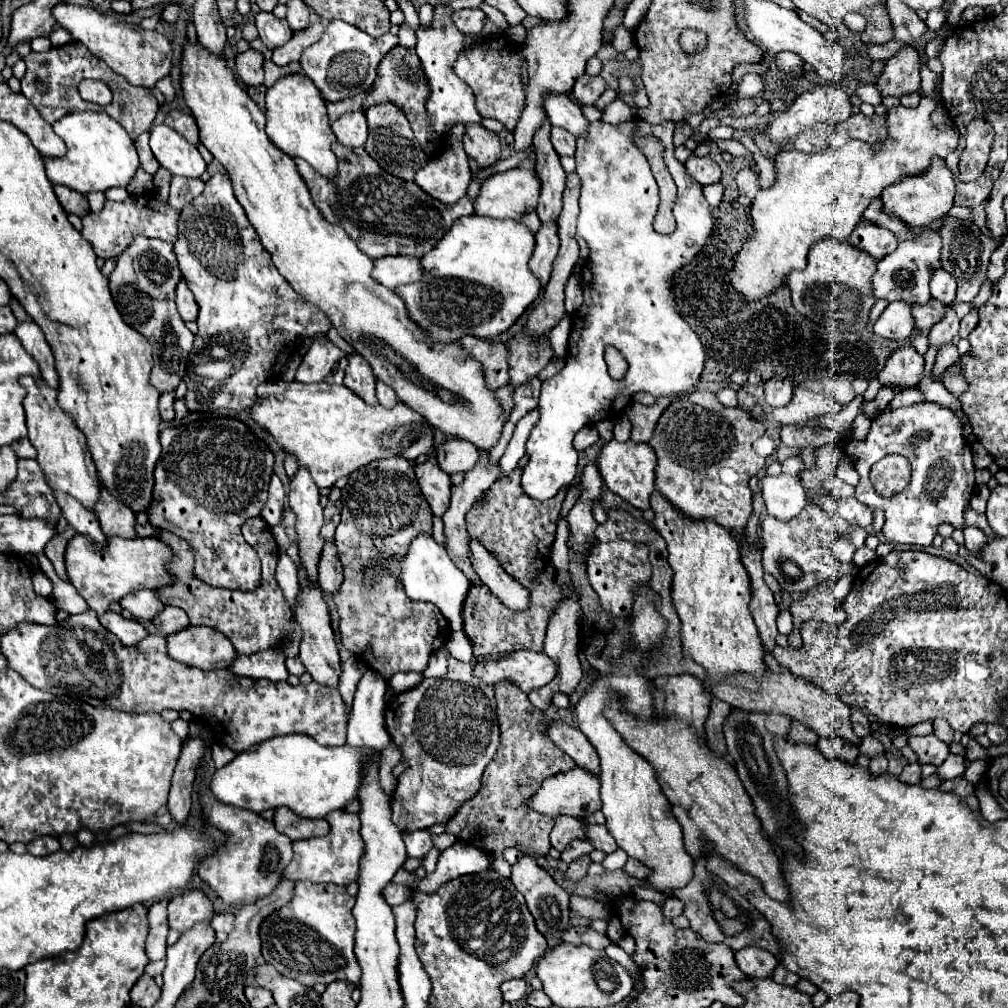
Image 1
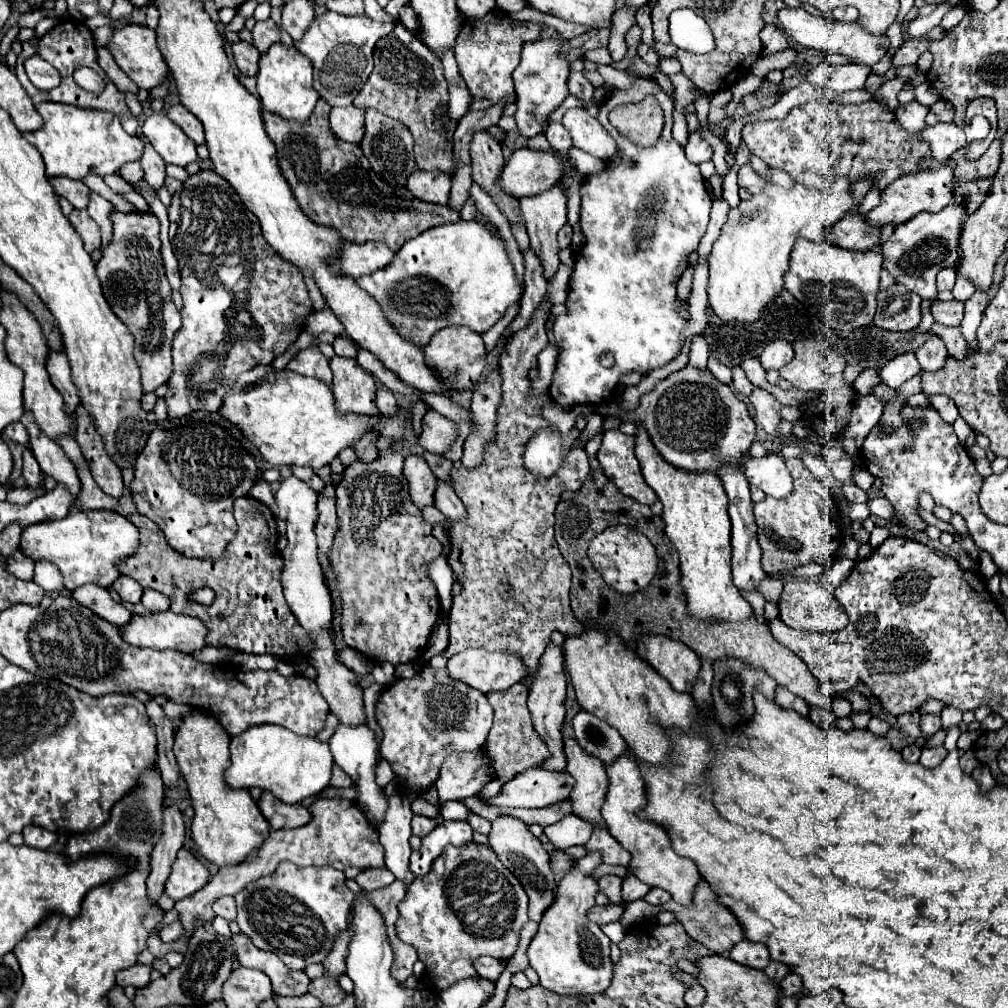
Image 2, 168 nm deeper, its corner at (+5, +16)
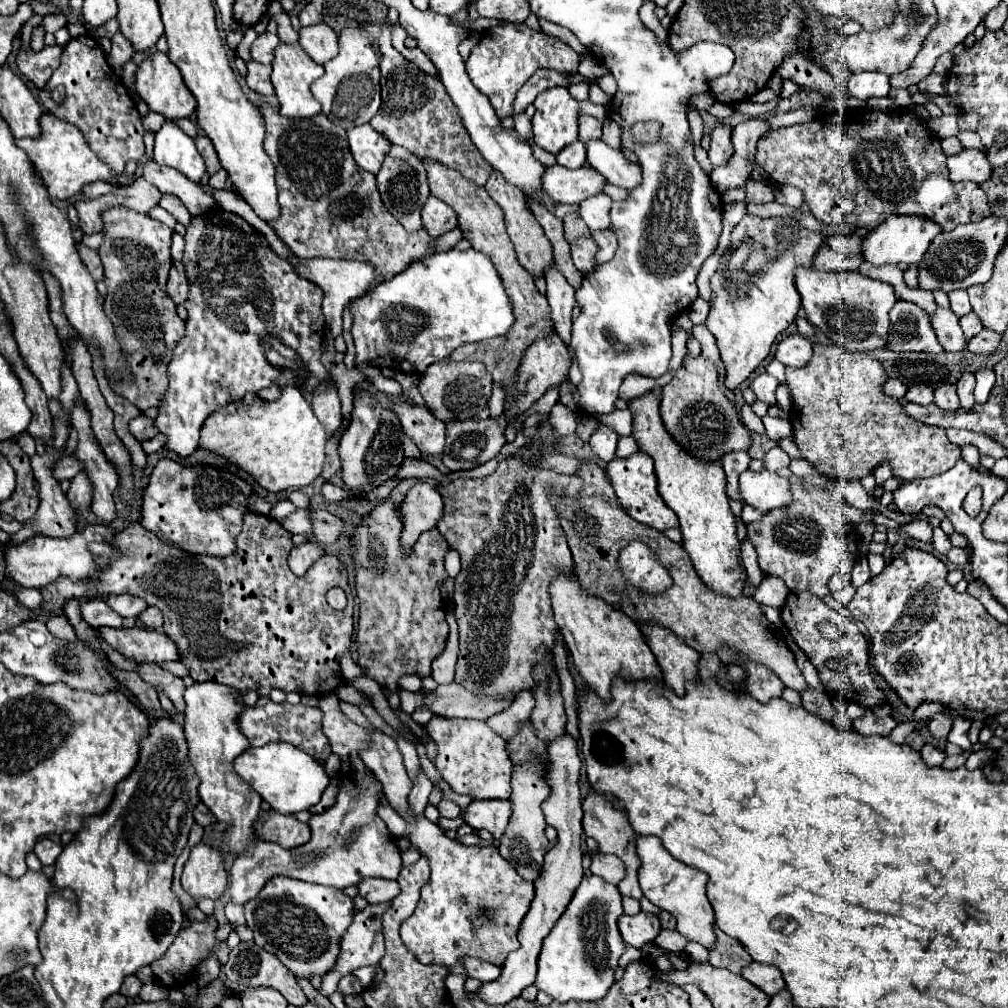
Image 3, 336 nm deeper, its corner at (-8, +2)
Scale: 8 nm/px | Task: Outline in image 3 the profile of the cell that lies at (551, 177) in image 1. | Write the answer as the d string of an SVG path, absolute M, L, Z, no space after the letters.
M552 262L550 268L544 270L546 276L546 298L552 308L552 322L560 338L568 344L570 342L570 326L572 326L572 306L574 306L574 288L568 284L566 276L558 270Z

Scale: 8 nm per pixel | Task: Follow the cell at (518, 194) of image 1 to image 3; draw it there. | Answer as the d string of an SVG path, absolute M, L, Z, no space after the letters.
M554 164L542 174L542 192L554 202L580 204L582 200L598 194L604 182L606 178L594 168L582 166L578 170L570 170Z

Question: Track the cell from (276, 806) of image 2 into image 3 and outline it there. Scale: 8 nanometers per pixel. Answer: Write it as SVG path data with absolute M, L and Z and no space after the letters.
M262 810L254 828L262 840L278 842L284 848L296 848L300 844L306 844L312 836L308 824L302 824L294 816L278 814L276 810Z

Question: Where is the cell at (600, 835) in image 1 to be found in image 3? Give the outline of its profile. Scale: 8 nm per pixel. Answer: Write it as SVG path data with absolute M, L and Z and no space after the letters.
M594 852L592 854L592 866L590 866L592 874L604 878L606 882L618 884L622 880L622 876L626 876L626 866L618 856L612 854L602 854L602 852Z

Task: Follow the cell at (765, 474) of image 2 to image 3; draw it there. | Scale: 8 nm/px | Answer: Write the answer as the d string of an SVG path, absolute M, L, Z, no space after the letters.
M746 470L740 476L740 492L744 502L758 508L760 512L770 512L792 502L790 480L768 470L762 472Z

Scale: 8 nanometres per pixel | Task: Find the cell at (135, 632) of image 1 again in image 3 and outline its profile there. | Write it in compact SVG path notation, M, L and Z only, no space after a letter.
M90 600L82 602L82 618L92 626L92 628L122 628L122 616L110 610L110 606L104 600Z

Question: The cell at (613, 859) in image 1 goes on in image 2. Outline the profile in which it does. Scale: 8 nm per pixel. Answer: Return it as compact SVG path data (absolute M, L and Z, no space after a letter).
M587 854L577 860L565 878L559 882L555 900L551 908L541 916L539 930L533 936L527 958L531 968L539 974L541 986L557 994L597 994L605 992L611 984L613 962L609 958L609 938L601 932L601 928L587 918L587 910L595 906L595 894L599 892L599 884L593 878L593 870L601 864L597 854Z

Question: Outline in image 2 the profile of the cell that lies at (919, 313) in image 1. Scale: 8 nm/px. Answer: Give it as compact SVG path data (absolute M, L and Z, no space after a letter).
M957 300L951 302L933 302L931 306L931 314L939 324L945 326L959 326L963 320L963 304L957 304Z

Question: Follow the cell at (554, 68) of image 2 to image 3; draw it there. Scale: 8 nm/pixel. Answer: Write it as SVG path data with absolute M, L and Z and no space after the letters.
M546 88L536 96L534 106L534 142L540 148L558 154L564 146L578 140L580 102L570 96L568 88Z

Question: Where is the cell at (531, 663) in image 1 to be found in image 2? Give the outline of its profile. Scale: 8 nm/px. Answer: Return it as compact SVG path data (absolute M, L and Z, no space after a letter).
M467 648L465 652L449 658L447 672L453 680L465 682L483 694L507 690L519 680L527 678L527 668L521 664L521 660L517 660L517 656L477 648Z

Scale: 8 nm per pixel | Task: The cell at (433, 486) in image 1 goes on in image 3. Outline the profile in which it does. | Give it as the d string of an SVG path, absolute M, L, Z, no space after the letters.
M426 482L414 484L402 502L402 544L410 548L422 532L436 528L438 520L442 518L442 510L444 504L436 486Z

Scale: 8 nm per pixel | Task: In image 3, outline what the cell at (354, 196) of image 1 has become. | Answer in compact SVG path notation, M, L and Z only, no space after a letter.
M264 106L260 114L266 122L264 146L276 166L282 208L280 220L270 222L270 226L300 258L364 260L372 262L384 278L392 278L414 260L434 252L438 238L432 238L424 228L408 232L386 212L374 174L356 166L344 128L330 122L326 114L290 120L280 116L276 106Z

